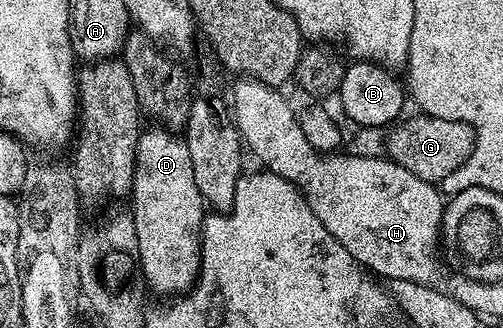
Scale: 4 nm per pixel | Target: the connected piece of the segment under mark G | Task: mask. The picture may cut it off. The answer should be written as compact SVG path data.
M418 117L411 118L408 122L400 121L390 131L392 134L387 138L386 153L391 161L409 168L409 172L421 176L421 180L439 184L449 172L456 171L461 164L472 157L475 149L475 130L467 123Z

